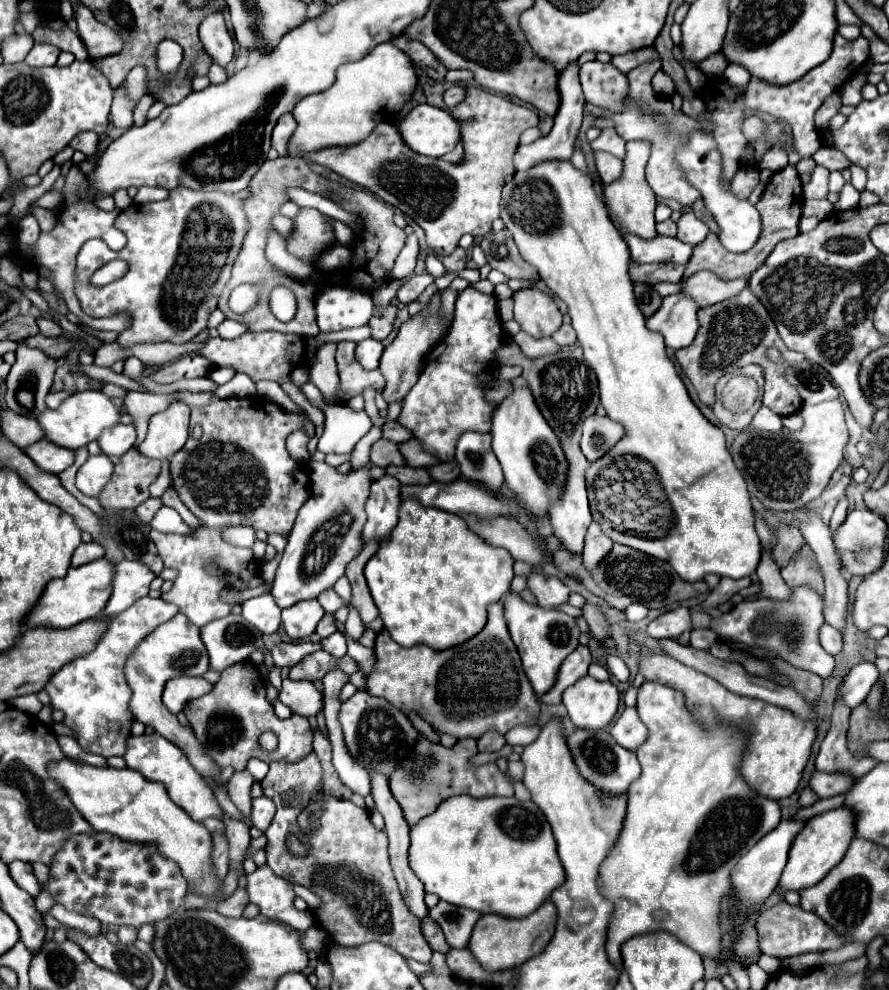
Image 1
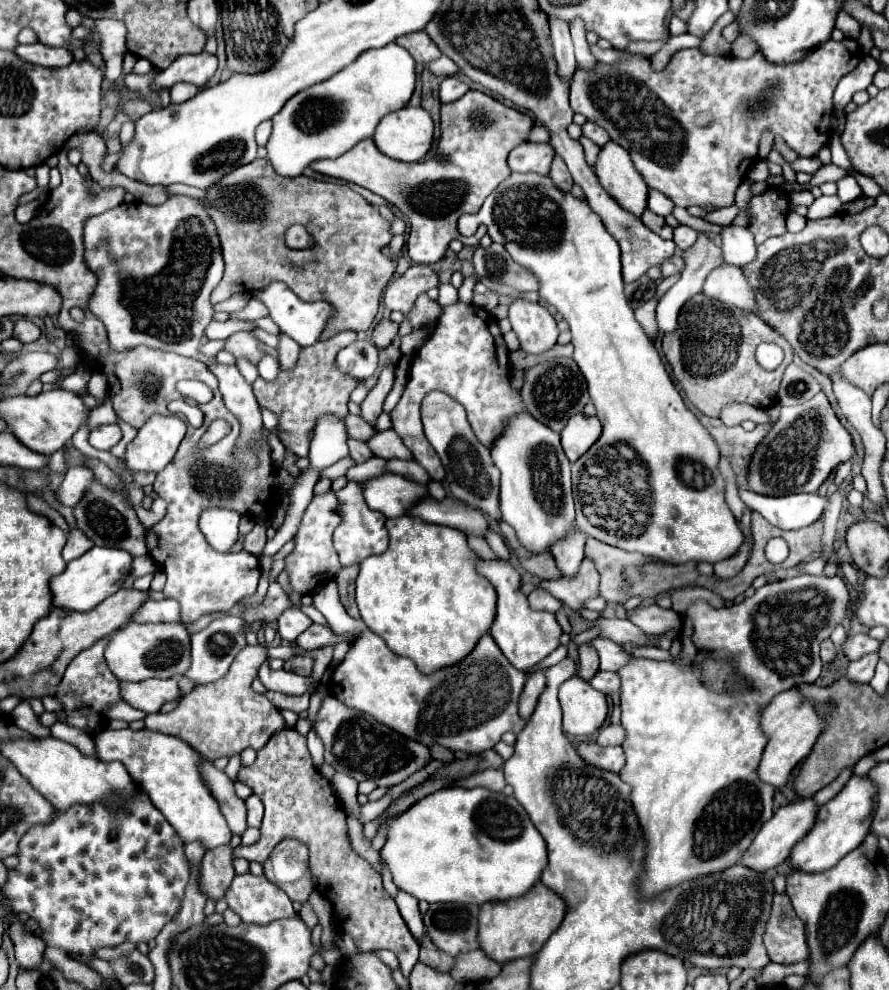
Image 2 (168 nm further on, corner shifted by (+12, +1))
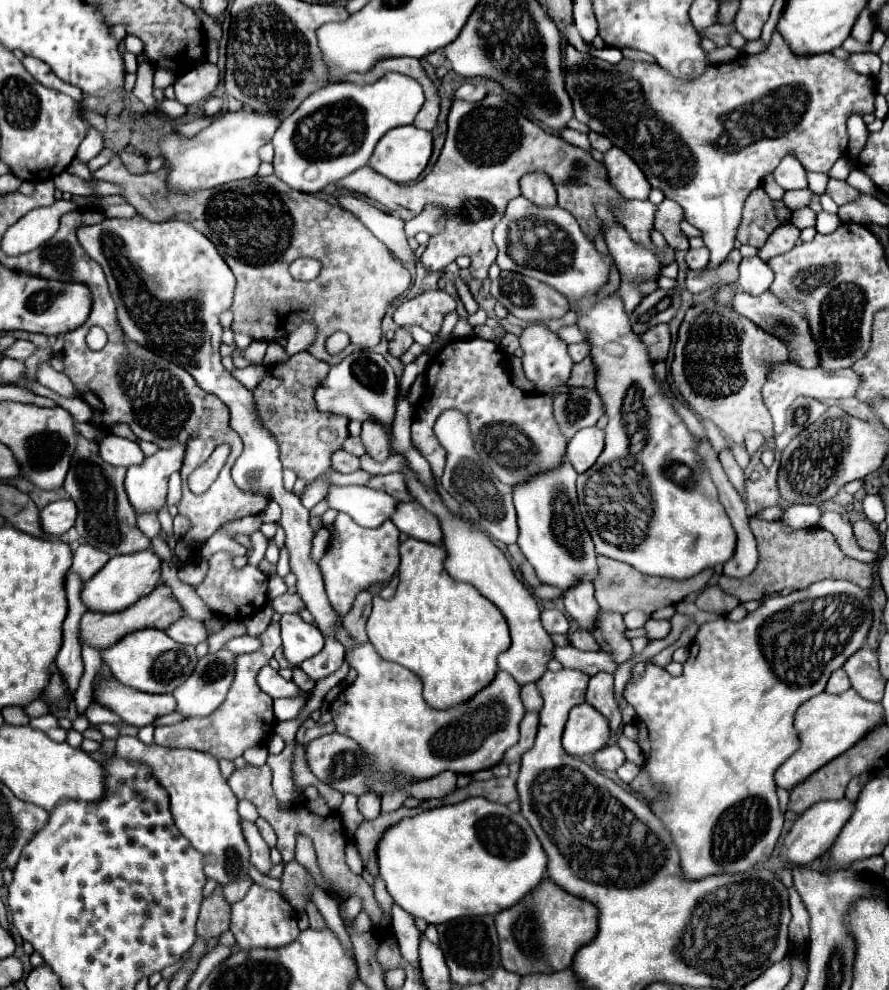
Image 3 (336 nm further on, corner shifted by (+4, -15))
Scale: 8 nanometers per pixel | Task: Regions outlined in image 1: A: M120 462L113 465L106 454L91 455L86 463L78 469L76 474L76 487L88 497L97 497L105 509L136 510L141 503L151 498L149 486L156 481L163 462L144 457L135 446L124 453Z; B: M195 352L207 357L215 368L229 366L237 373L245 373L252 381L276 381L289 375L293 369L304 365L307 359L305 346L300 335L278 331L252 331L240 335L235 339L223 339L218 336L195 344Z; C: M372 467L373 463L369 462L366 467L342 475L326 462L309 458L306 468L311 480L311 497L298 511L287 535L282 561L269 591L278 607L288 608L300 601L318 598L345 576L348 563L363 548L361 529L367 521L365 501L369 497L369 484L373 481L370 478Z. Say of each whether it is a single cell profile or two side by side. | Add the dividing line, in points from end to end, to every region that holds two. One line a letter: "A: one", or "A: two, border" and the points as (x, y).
A: two, border (113, 465), (110, 477), (99, 493), (99, 497)
B: one
C: one

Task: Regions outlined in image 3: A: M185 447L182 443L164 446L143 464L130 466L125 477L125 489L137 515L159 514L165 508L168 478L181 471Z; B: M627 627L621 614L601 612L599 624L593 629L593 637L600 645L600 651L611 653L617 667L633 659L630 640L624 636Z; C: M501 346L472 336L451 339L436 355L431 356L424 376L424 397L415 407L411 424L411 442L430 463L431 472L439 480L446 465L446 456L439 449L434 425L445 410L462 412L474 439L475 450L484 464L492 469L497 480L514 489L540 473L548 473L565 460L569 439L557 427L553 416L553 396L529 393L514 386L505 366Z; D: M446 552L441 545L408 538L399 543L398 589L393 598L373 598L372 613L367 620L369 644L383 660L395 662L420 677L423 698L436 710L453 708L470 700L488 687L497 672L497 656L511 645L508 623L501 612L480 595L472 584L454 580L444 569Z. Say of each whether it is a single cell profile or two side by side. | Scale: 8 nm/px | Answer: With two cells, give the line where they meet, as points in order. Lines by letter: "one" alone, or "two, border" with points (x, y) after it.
A: one
B: one
C: one
D: one

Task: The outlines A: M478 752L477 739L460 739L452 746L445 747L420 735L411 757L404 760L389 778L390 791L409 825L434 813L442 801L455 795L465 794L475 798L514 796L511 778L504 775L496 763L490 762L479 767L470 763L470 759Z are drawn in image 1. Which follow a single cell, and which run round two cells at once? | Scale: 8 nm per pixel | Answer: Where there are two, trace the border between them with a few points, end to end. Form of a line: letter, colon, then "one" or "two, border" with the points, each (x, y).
A: one

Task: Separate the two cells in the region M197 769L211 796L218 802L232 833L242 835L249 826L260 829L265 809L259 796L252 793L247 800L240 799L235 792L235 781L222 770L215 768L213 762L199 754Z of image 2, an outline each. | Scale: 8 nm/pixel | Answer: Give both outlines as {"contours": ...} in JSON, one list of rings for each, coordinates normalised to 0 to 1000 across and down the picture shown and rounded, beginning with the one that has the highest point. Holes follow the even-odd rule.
{"contours":[[[[222,763],[222,777],[232,796],[245,810],[247,819],[261,841],[272,843],[278,838],[278,817],[276,808],[270,807],[264,800],[264,789],[250,778],[241,775],[229,764]]],[[[283,801],[283,803],[276,808],[276,814],[278,817],[278,834],[292,837],[298,820],[295,808],[292,808],[291,804],[287,804],[287,802]]]]}

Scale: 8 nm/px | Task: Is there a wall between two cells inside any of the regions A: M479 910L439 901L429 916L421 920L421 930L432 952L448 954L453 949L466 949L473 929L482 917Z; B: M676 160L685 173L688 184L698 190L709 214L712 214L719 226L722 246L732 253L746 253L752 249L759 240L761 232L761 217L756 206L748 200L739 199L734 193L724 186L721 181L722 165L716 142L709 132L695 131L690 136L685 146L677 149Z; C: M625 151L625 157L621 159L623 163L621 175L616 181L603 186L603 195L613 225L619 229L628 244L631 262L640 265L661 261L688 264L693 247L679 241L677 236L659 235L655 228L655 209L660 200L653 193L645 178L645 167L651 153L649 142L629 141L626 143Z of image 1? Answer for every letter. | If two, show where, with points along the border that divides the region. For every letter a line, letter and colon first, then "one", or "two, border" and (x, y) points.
A: two, border (429, 915), (441, 929), (445, 940), (451, 947)
B: one
C: two, border (657, 234), (647, 238), (631, 232), (626, 232), (622, 235)

